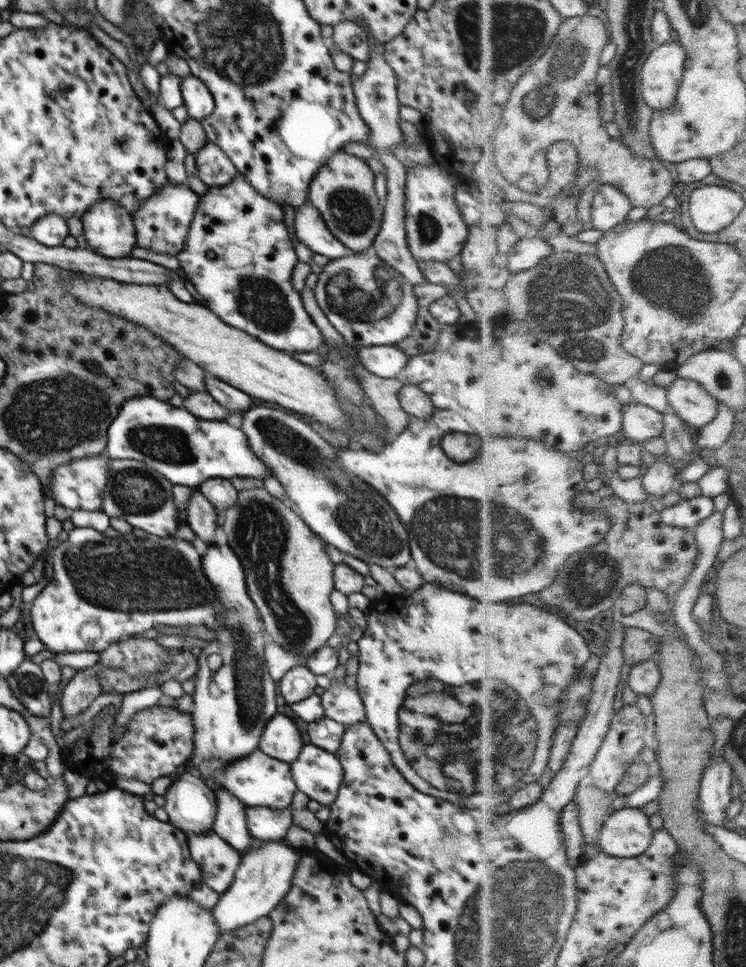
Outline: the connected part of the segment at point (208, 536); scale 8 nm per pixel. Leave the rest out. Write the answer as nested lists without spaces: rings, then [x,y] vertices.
[[[196,487],[186,508],[187,525],[196,534],[196,538],[200,538],[207,545],[212,545],[219,521],[221,521],[221,511]]]

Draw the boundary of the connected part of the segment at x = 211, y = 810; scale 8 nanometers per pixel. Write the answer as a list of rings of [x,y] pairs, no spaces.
[[[183,769],[180,778],[168,787],[165,798],[168,823],[185,834],[206,834],[213,828],[217,814],[215,792],[193,772]]]

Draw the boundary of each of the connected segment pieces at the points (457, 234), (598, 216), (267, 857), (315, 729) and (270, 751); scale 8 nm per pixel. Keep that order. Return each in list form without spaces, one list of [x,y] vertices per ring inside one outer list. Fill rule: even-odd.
[[[412,163],[405,186],[405,230],[408,251],[417,263],[455,264],[469,235],[455,202],[454,179],[437,163]]]
[[[605,184],[594,198],[594,228],[607,233],[618,226],[622,227],[634,208],[632,198],[620,186]]]
[[[284,839],[264,841],[262,847],[244,852],[238,869],[235,871],[234,881],[230,888],[221,894],[216,907],[212,908],[220,933],[233,931],[263,916],[268,917],[290,890],[301,856],[302,852],[288,845]]]
[[[322,717],[308,723],[308,742],[317,748],[335,754],[340,749],[346,728],[345,724]]]
[[[276,713],[266,724],[259,741],[259,750],[284,763],[296,761],[305,746],[293,719]]]

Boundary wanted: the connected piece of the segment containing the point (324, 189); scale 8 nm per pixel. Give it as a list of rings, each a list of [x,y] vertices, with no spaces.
[[[340,150],[318,168],[308,190],[308,200],[320,212],[328,230],[356,254],[372,246],[384,218],[385,206],[376,196],[374,179],[374,172],[363,159]]]

